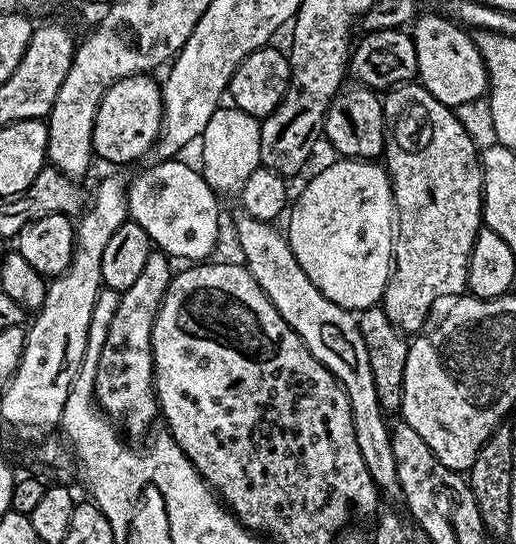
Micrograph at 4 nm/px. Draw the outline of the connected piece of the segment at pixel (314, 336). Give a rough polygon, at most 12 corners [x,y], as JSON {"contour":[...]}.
{"contour":[[238,216],[243,264],[335,375],[378,490],[402,500],[357,317],[276,224]]}

